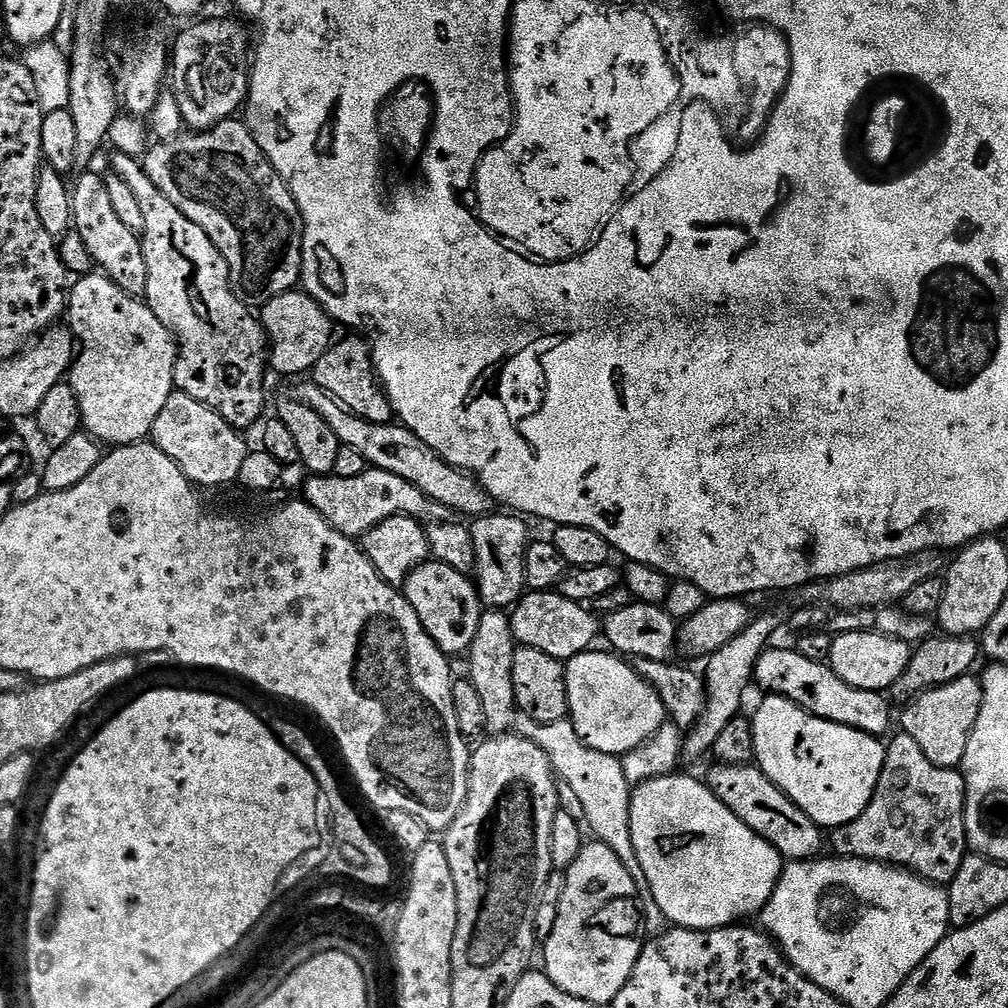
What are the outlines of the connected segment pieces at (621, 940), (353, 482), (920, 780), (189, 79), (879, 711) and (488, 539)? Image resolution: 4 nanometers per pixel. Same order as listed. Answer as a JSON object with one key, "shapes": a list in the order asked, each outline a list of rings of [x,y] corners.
{"shapes":[[[[599,842],[585,843],[584,848],[574,858],[574,862],[564,872],[564,889],[562,902],[558,906],[558,922],[554,922],[554,930],[550,930],[550,938],[543,941],[543,971],[566,994],[574,998],[582,998],[594,1006],[611,1005],[612,1000],[626,986],[630,974],[634,970],[634,962],[638,962],[638,954],[642,947],[642,913],[636,899],[634,878],[630,878],[630,870],[618,862],[618,855],[606,844]]],[[[369,466],[362,474],[358,474],[358,478],[309,475],[307,479],[308,481],[304,484],[304,493],[302,493],[303,499],[314,510],[318,510],[322,518],[326,518],[328,525],[349,538],[363,538],[367,532],[374,530],[374,526],[378,526],[378,522],[386,522],[386,518],[395,516],[409,516],[421,522],[444,522],[450,516],[449,508],[434,502],[426,494],[422,494],[418,486],[406,482],[406,478],[398,478],[398,474],[390,474],[381,468]]],[[[897,734],[891,741],[887,741],[884,749],[884,765],[882,766],[882,774],[878,778],[878,786],[874,790],[874,794],[870,798],[870,802],[866,806],[866,810],[862,810],[862,814],[858,814],[858,818],[854,818],[854,822],[846,822],[841,828],[831,829],[833,853],[836,856],[853,856],[856,860],[876,860],[880,864],[890,864],[898,868],[906,868],[910,872],[915,872],[924,880],[928,880],[931,884],[939,884],[947,886],[954,878],[954,874],[958,874],[958,866],[962,866],[966,853],[969,851],[968,839],[966,838],[966,826],[964,825],[964,774],[963,771],[955,768],[939,768],[934,766],[934,762],[930,762],[930,758],[926,758],[926,754],[922,754],[922,750],[918,746],[918,742],[914,742],[914,738],[903,734]]],[[[224,18],[204,20],[182,31],[176,40],[173,39],[170,88],[178,100],[184,125],[191,131],[213,129],[218,123],[231,119],[247,101],[252,42],[248,40],[246,26],[240,24]]],[[[775,646],[765,648],[756,663],[754,680],[757,685],[760,683],[765,688],[763,690],[765,693],[781,696],[790,702],[794,702],[798,707],[807,710],[811,716],[817,716],[835,724],[845,724],[854,730],[862,730],[871,736],[883,737],[885,735],[884,731],[891,724],[894,724],[894,712],[892,716],[891,710],[888,709],[890,700],[884,692],[858,690],[854,686],[842,682],[842,678],[838,678],[838,674],[834,674],[834,670],[827,663],[811,660],[810,658],[802,658],[802,654],[798,654],[795,647],[792,646],[788,646],[788,648],[775,648]]],[[[485,514],[475,517],[470,524],[476,555],[474,583],[476,591],[480,593],[480,603],[485,609],[508,610],[520,601],[526,591],[524,559],[530,543],[530,535],[528,536],[527,526],[523,524],[525,521],[519,515],[496,515]]]]}

